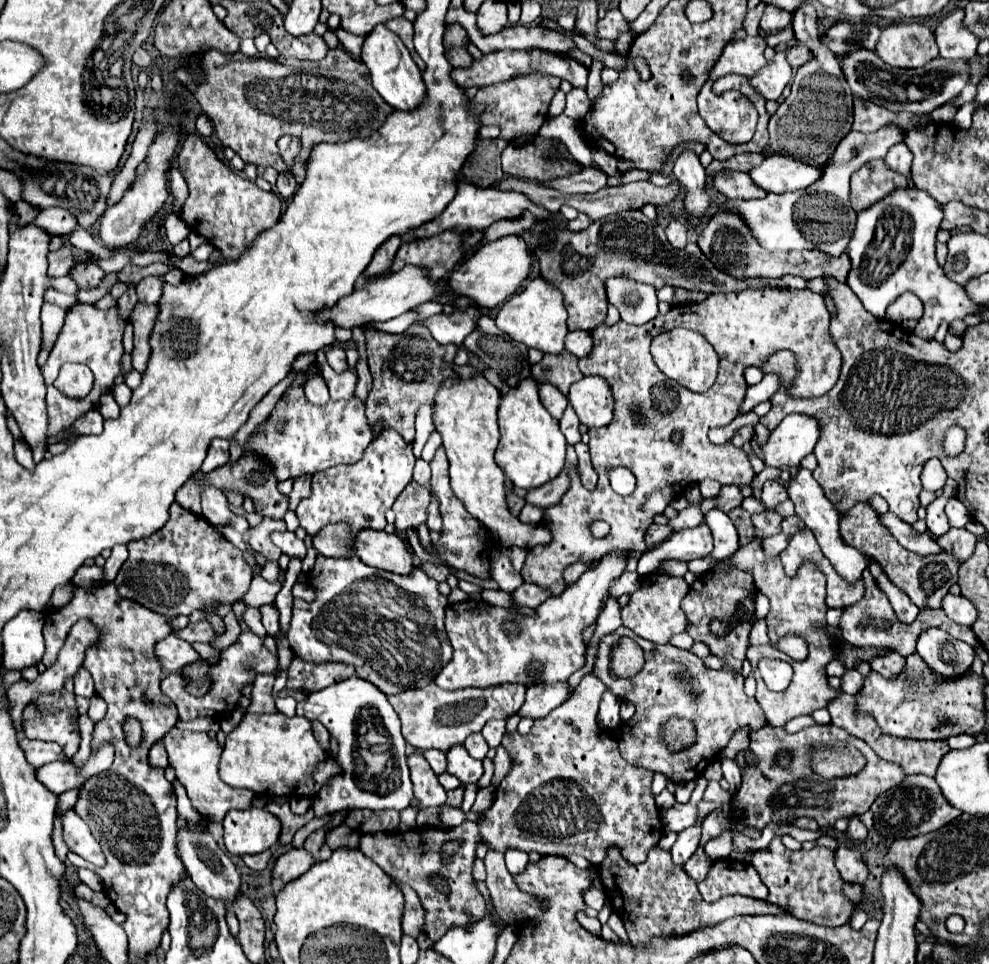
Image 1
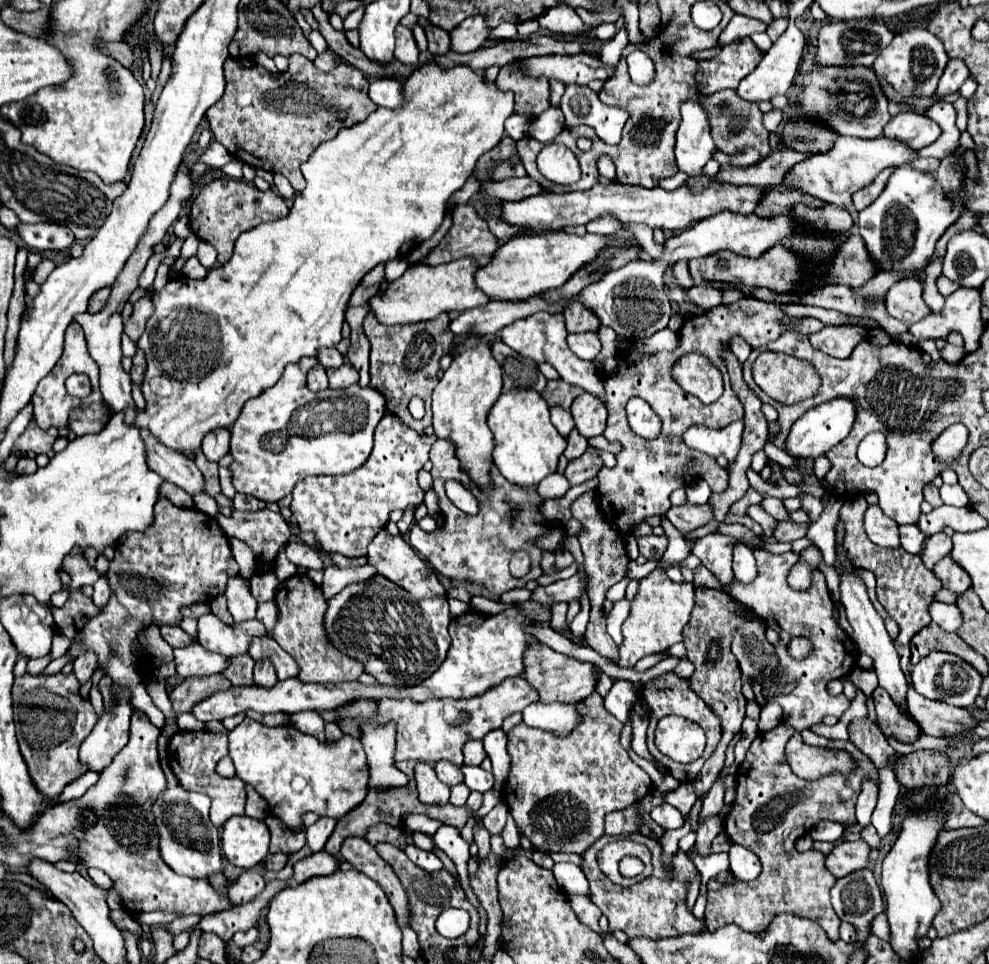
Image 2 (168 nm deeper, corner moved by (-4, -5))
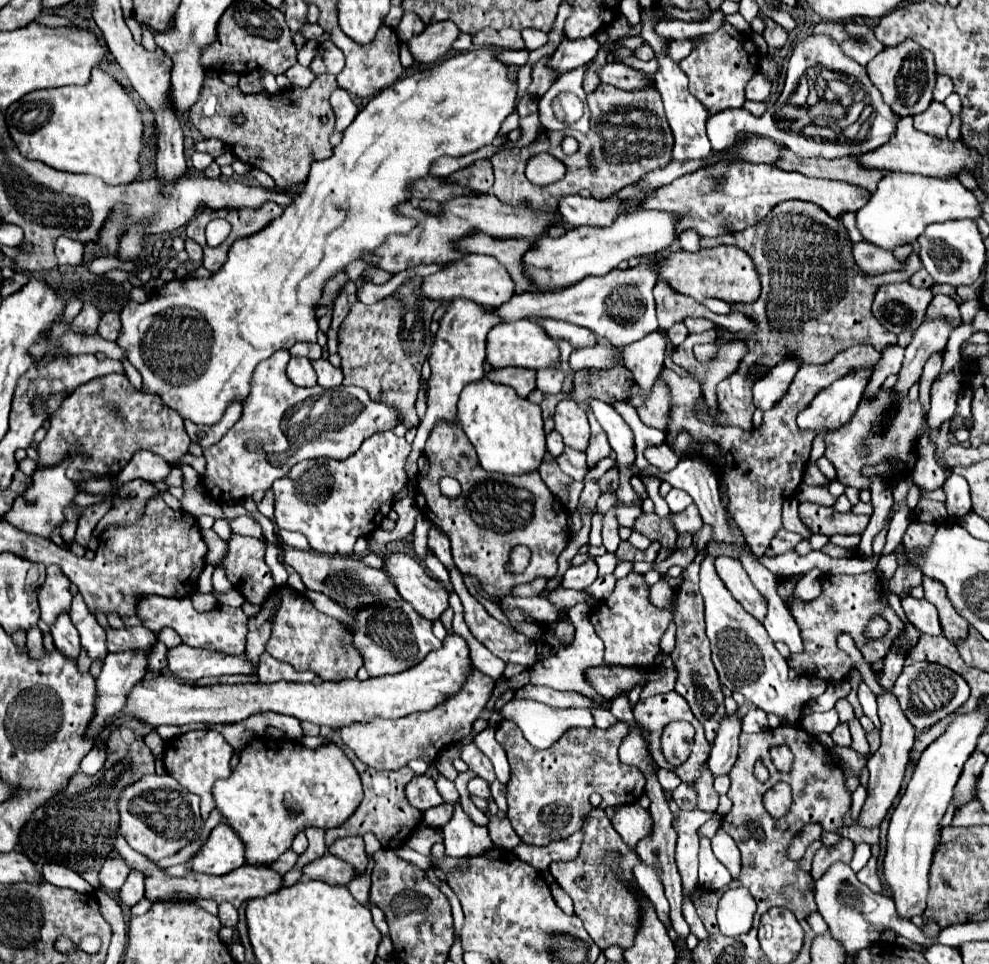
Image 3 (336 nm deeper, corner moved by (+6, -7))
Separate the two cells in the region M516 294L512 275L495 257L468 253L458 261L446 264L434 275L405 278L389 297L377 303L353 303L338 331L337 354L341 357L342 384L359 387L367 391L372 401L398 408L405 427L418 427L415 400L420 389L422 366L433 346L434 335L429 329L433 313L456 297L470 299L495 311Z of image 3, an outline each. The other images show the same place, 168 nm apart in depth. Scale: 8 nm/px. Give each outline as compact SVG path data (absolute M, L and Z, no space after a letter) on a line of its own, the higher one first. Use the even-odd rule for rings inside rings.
M468 253L458 261L446 264L434 275L424 277L422 291L426 292L429 299L442 300L444 303L456 297L470 299L494 311L517 294L512 275L505 266L491 255L477 253Z
M418 275L405 278L389 297L372 305L353 303L338 331L337 354L341 357L342 384L359 387L367 391L372 401L398 408L403 416L402 424L408 429L420 425L415 400L422 366L434 341L429 328L433 313L445 304L426 296L422 291L423 280L423 276Z

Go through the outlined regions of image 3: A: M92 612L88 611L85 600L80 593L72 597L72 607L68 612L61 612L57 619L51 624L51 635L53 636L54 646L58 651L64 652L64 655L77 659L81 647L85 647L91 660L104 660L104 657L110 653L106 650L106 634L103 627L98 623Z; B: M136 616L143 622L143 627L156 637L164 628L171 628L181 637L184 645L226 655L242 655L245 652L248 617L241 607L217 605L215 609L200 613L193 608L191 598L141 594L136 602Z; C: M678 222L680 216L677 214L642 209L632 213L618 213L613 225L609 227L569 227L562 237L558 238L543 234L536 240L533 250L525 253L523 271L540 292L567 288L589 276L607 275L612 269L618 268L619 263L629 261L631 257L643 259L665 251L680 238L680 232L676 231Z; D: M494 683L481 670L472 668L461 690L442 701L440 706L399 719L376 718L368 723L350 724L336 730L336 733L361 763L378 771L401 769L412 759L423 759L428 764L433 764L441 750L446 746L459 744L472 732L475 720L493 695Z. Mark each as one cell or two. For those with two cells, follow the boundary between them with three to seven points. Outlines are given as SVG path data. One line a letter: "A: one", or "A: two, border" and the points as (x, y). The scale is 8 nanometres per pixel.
A: two, border (68, 612), (71, 622), (78, 632), (79, 642), (82, 646)
B: one
C: one
D: one

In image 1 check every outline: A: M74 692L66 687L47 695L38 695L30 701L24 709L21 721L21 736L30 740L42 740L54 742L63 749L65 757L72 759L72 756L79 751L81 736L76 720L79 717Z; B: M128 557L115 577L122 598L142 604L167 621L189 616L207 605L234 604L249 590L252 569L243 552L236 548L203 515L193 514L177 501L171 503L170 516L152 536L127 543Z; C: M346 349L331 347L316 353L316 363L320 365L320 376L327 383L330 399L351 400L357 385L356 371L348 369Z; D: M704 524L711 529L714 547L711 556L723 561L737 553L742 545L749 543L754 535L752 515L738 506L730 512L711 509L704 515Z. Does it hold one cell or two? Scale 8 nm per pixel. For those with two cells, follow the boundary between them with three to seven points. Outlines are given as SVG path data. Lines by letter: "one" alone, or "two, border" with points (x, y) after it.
A: one
B: one
C: two, border (324, 351), (326, 361), (336, 371), (347, 369)
D: two, border (728, 513), (728, 518), (738, 533), (738, 542), (741, 545)

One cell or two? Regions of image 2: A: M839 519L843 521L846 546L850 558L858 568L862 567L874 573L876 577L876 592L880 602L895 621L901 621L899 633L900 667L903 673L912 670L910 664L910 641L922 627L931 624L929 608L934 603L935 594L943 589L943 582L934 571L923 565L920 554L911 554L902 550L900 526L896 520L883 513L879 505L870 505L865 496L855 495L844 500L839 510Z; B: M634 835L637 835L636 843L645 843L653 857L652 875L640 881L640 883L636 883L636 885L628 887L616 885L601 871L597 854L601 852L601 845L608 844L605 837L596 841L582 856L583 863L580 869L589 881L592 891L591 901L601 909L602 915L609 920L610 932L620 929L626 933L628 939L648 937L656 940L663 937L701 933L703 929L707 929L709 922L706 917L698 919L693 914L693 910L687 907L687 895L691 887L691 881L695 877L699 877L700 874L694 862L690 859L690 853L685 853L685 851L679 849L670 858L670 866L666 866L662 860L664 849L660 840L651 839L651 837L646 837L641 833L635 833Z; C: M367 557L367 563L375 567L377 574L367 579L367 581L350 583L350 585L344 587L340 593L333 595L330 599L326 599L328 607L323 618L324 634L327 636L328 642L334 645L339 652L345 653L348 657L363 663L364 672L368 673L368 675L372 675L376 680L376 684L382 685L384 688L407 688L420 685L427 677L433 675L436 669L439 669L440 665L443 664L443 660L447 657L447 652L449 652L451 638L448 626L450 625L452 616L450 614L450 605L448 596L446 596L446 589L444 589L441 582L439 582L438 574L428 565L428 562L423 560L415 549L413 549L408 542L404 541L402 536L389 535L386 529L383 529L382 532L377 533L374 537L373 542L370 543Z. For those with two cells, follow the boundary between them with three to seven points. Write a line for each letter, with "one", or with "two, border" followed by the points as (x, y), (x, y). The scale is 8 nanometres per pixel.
A: two, border (868, 506), (863, 516), (863, 528), (868, 537), (881, 546), (900, 548)
B: one
C: two, border (377, 574), (379, 573), (392, 580), (418, 597), (445, 596)

